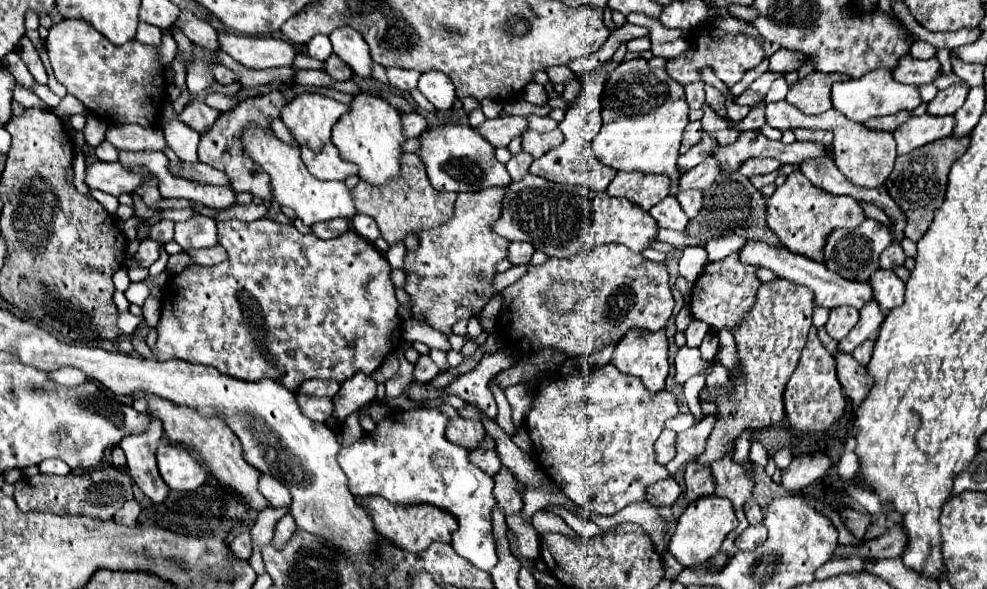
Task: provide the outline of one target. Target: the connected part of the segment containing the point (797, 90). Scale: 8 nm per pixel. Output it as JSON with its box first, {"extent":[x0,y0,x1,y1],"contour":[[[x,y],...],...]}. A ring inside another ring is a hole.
{"extent":[785,70,849,114],"contour":[[[813,70],[809,76],[799,78],[789,86],[785,100],[795,108],[799,108],[803,114],[823,114],[825,110],[831,108],[829,92],[831,84],[837,80],[849,80],[849,76],[839,72],[823,74]]]}

